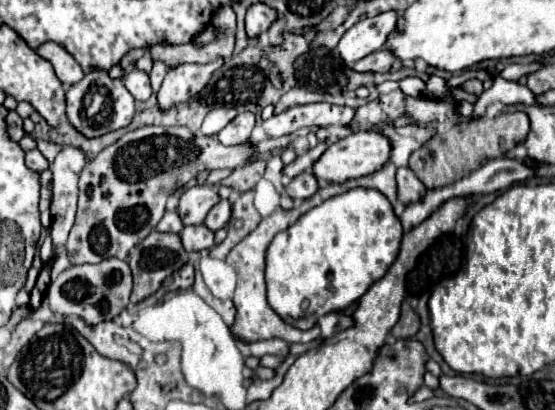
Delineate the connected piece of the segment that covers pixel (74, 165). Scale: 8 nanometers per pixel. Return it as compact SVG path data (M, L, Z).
M62 146L54 162L50 164L50 170L54 174L52 180L52 242L54 242L54 256L60 256L64 252L64 242L68 238L68 232L74 224L76 216L76 198L78 198L78 176L86 164L86 154L78 146Z

